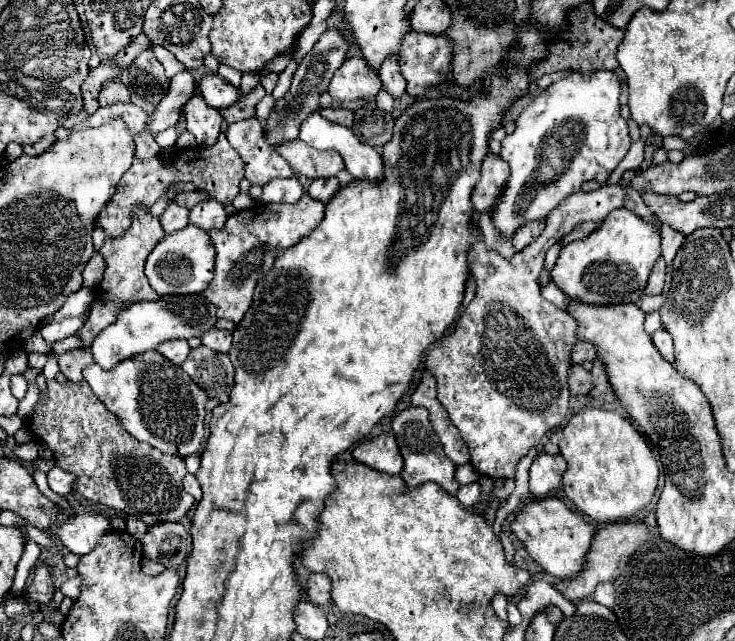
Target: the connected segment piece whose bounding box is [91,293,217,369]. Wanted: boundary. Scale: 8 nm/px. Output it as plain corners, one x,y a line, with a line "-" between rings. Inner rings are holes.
167,295
155,303
135,303
119,315
119,319
103,329
91,343
91,353
103,369
111,369
119,361
151,351
167,339
189,339
201,337
205,331
215,327
217,315
215,305
205,295

